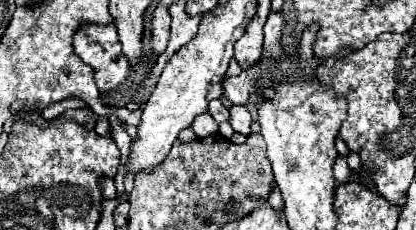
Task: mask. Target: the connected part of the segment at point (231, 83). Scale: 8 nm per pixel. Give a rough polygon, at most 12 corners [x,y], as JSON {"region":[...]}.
{"region":[[253,65],[239,77],[223,81],[225,97],[245,105],[257,93],[261,67]]}

